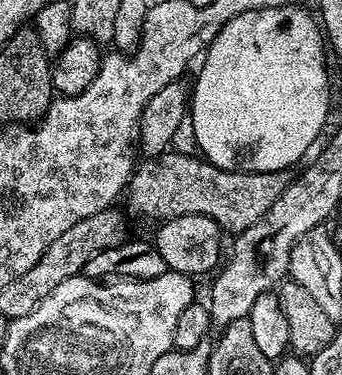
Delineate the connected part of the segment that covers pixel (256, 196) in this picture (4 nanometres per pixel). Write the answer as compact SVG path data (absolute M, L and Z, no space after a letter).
M172 151L151 157L134 168L133 176L123 194L124 208L128 216L142 217L145 221L160 223L179 215L207 215L215 219L219 228L229 235L247 231L267 211L271 203L283 195L291 177L288 172L279 173L244 173L227 171L215 167L200 156L189 156Z

